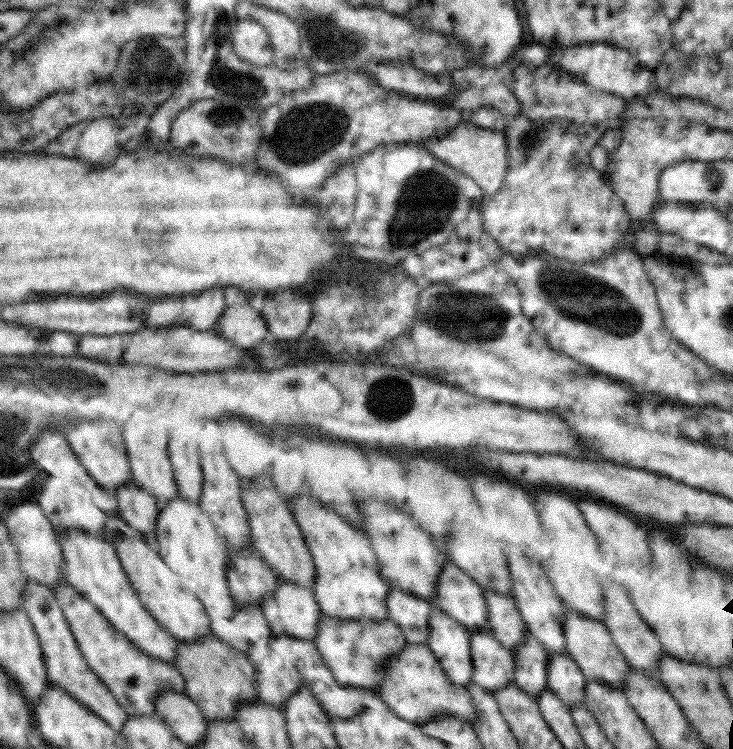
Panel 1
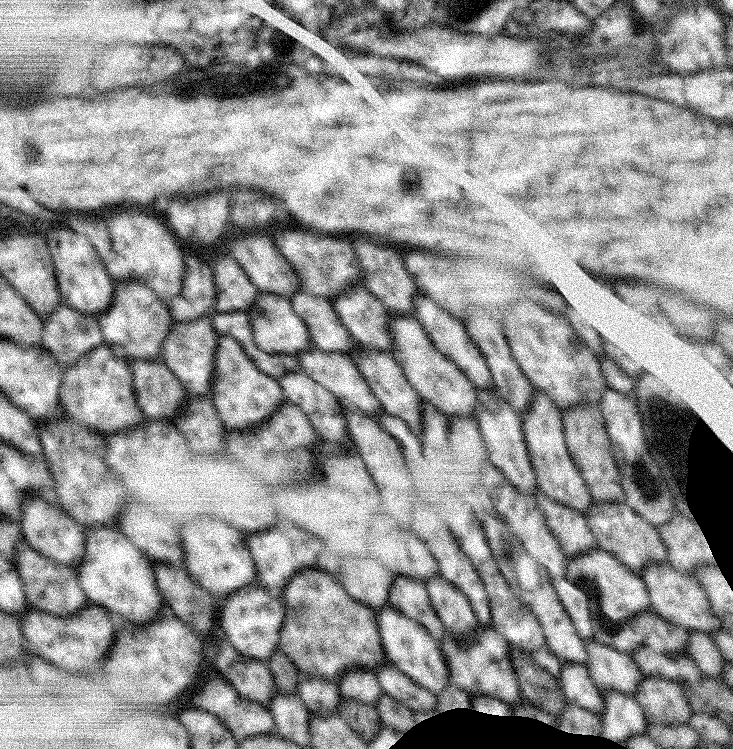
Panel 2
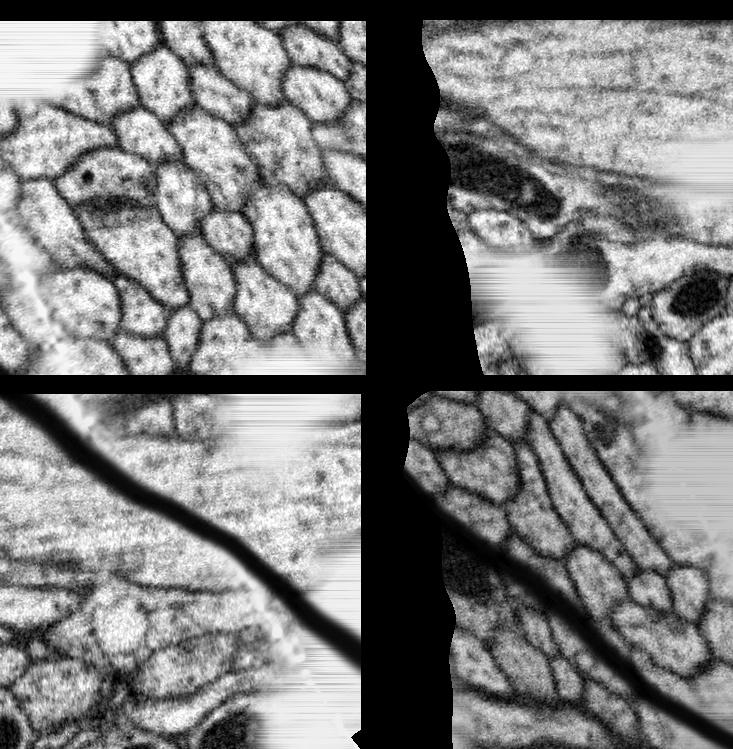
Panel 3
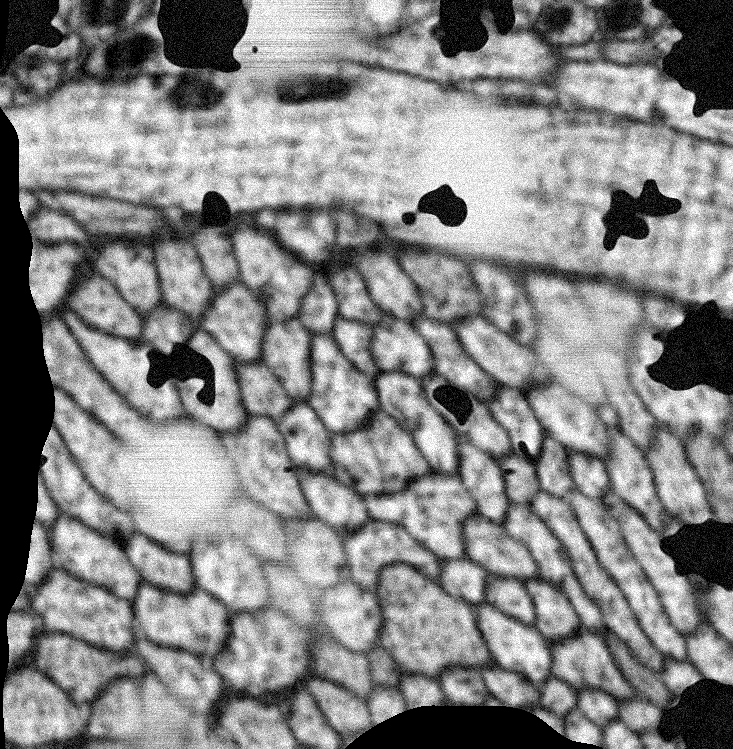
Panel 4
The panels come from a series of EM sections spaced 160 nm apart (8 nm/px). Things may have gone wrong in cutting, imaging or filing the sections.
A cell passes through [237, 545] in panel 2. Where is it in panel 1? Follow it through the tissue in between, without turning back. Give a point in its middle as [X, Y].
[308, 723]

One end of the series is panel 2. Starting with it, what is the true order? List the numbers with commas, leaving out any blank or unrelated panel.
2, 4, 3, 1

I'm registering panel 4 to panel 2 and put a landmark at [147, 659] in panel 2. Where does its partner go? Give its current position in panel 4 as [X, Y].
[234, 627]

